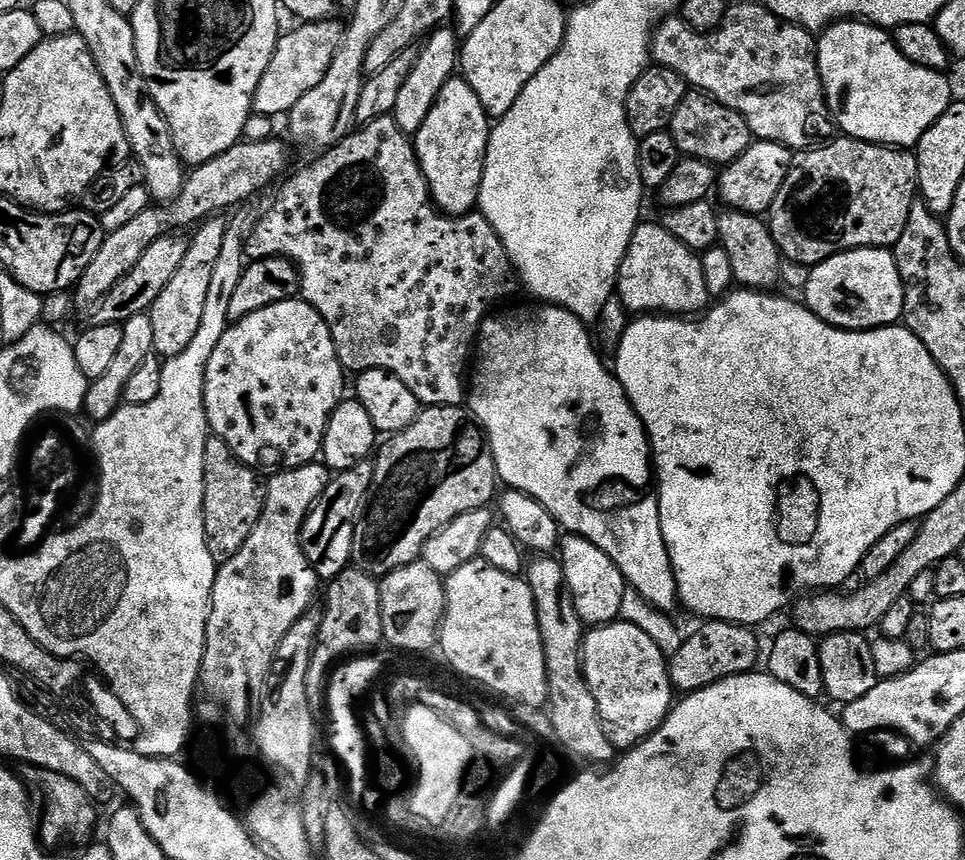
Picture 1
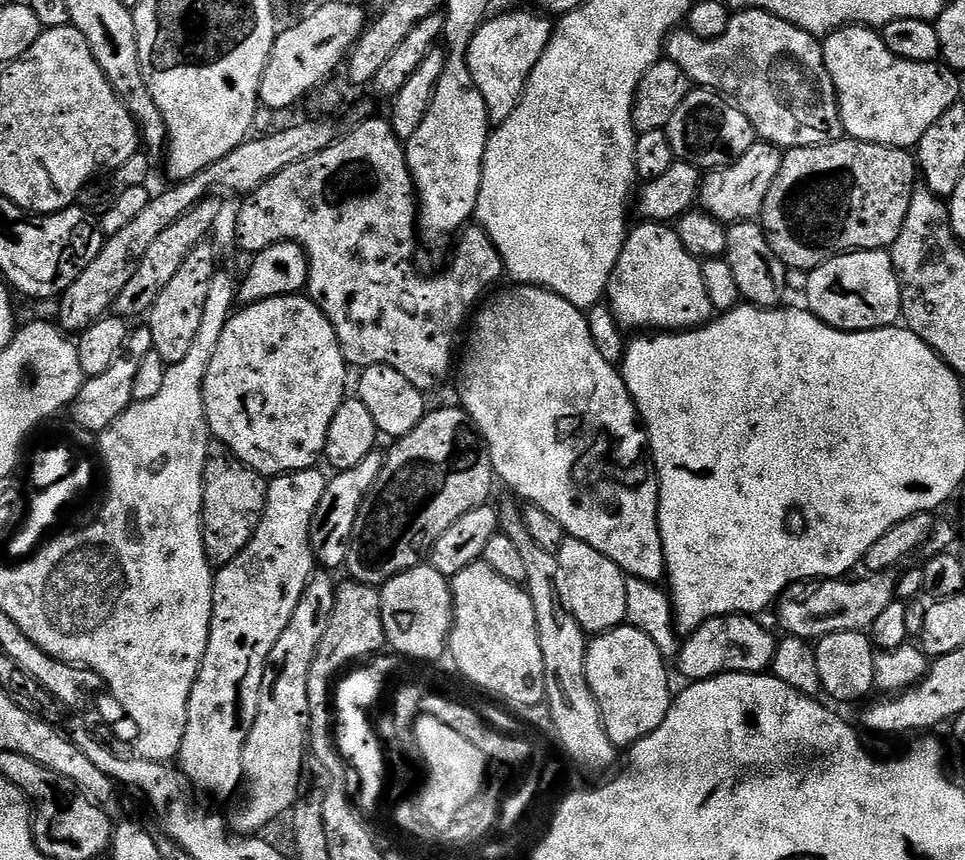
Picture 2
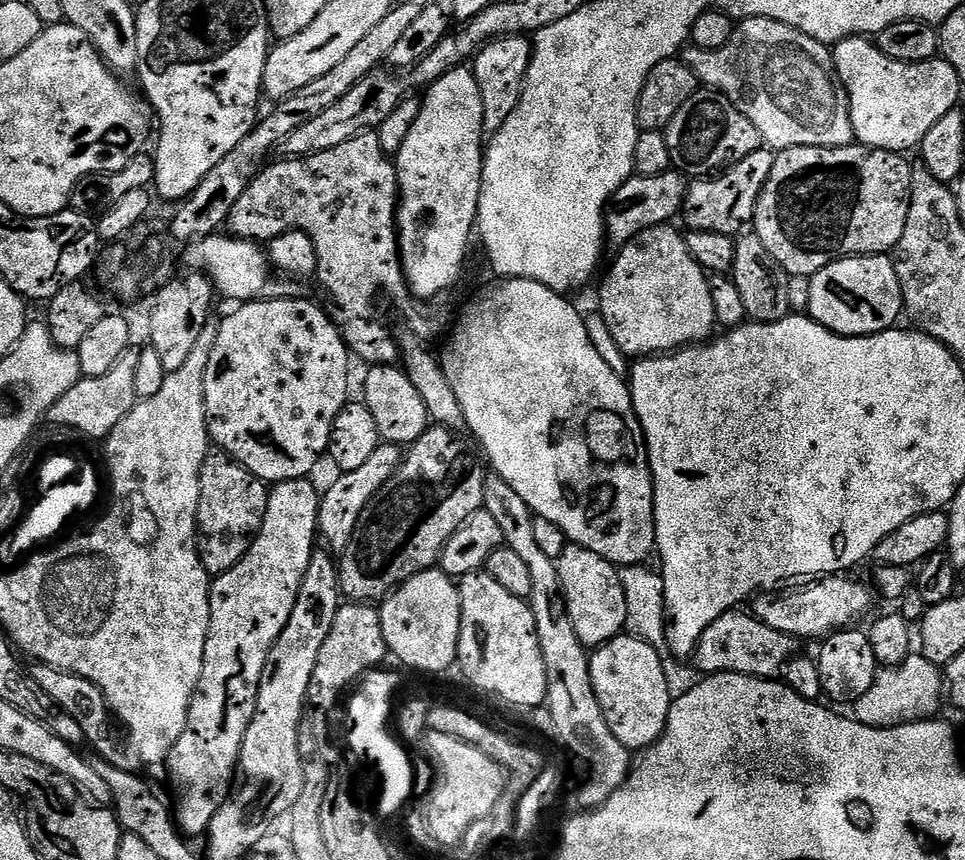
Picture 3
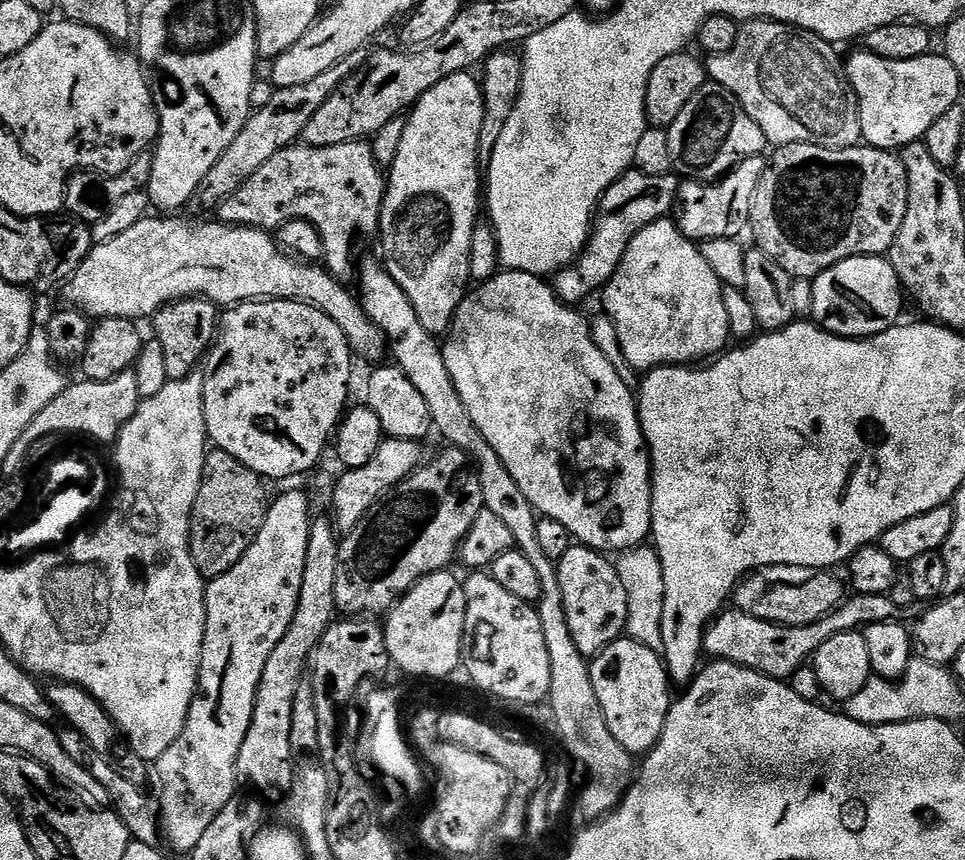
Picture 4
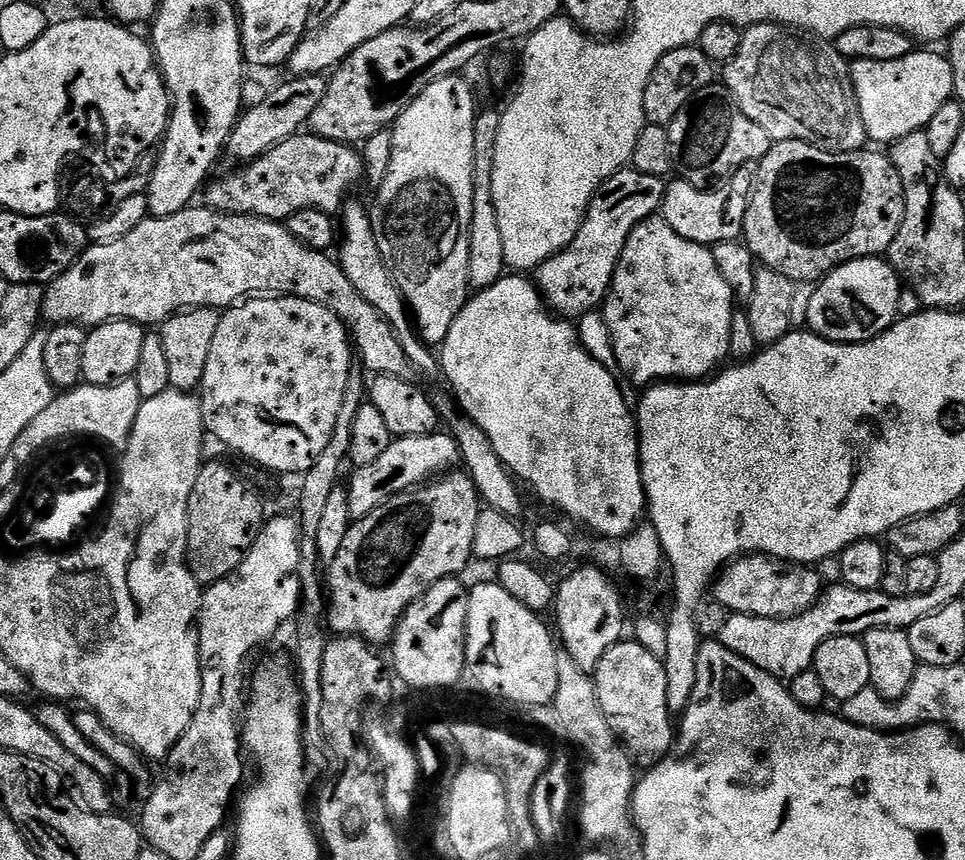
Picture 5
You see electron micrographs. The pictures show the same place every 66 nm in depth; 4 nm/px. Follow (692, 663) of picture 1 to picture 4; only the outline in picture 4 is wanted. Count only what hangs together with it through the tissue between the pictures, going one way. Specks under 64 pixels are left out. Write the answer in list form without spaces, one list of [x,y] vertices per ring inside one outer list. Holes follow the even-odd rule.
[[[859,594],[845,599],[844,603],[835,608],[829,616],[797,628],[786,628],[783,624],[766,622],[745,612],[724,610],[709,623],[702,637],[702,648],[707,655],[709,652],[709,657],[729,660],[775,680],[787,681],[799,668],[805,667],[811,661],[812,655],[816,653],[818,646],[822,646],[822,642],[826,642],[826,638],[834,638],[836,632],[863,630],[869,624],[886,622],[893,619],[893,616],[894,609],[888,596]]]

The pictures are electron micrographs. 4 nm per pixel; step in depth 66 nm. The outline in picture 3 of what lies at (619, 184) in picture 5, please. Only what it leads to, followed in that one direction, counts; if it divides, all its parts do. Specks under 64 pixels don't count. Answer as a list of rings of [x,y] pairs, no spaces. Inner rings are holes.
[[[669,170],[657,176],[633,175],[613,195],[606,209],[604,226],[606,240],[613,249],[619,250],[647,228],[657,228],[677,219],[684,202],[684,193],[688,191],[689,181],[681,173]]]

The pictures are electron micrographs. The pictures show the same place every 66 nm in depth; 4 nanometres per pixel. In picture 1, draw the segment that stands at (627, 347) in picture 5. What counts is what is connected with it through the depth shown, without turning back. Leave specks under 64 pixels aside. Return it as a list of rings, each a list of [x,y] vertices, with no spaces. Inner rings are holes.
[[[642,222],[636,228],[626,258],[622,258],[615,295],[632,314],[671,314],[688,318],[703,313],[710,304],[700,256],[682,246],[682,242],[678,242],[678,238],[660,222]]]

